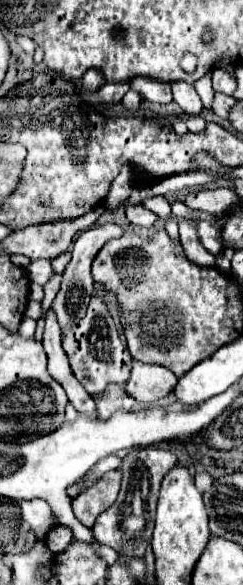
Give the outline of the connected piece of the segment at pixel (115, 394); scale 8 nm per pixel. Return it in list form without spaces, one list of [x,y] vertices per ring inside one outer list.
[[[110,384],[102,396],[94,396],[94,402],[102,420],[110,418],[118,410],[132,410],[136,406],[136,400],[126,394],[126,388],[122,384]]]

